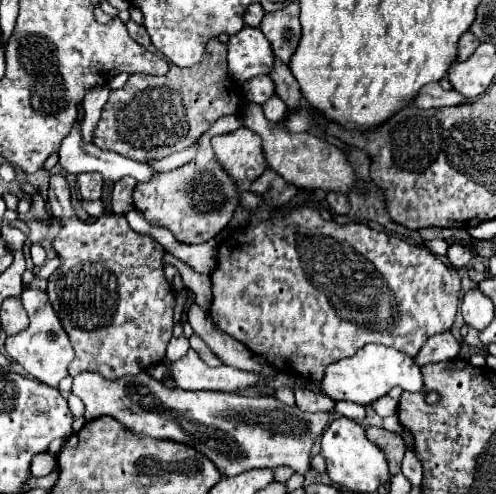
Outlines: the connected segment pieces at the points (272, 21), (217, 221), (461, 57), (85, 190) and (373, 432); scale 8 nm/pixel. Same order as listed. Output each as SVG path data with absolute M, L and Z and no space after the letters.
M294 1L282 11L266 13L260 23L260 31L270 41L274 55L282 59L286 65L290 63L302 37L302 25L298 15L300 15L300 5L298 1Z
M238 115L219 118L202 135L200 149L194 161L170 173L160 173L148 183L136 185L134 207L146 215L148 223L158 223L170 229L174 237L184 243L198 243L204 239L212 239L228 225L232 211L238 207L238 195L236 195L238 191L228 173L216 161L210 141L213 136L236 130L242 125L242 119Z
M466 31L462 37L460 37L460 43L458 43L458 55L456 55L456 61L466 61L474 49L480 45L480 41L470 33Z
M80 173L76 177L76 183L78 183L78 189L80 189L82 199L88 199L88 201L100 199L102 183L104 183L102 177L100 177L100 173Z
M366 427L366 437L386 453L390 477L400 473L400 463L402 463L402 457L406 453L404 441L398 435L390 433L390 431L382 429L382 427Z

